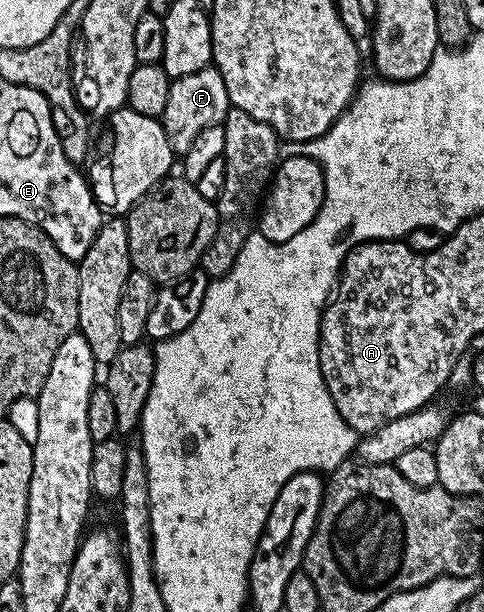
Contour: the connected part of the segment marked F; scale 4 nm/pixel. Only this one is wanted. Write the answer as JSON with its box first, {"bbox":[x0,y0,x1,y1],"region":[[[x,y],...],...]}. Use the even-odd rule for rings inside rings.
{"bbox":[160,65,230,157],"region":[[[215,65],[198,69],[198,73],[186,73],[186,77],[172,80],[170,94],[166,96],[166,107],[160,114],[160,124],[166,133],[166,141],[170,141],[173,156],[183,157],[186,149],[194,145],[194,137],[202,129],[223,124],[228,115],[230,104],[226,93],[226,83],[222,81],[222,73],[218,73]]]}

